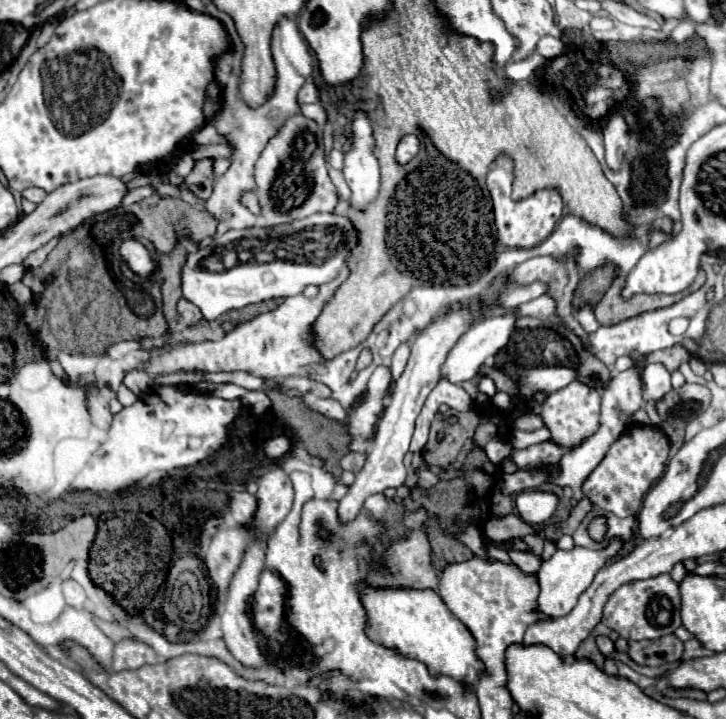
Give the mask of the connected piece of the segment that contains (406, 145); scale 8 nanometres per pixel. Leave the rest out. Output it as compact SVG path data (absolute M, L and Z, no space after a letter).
M404 136L400 140L398 150L396 150L396 160L400 164L404 164L404 162L412 160L416 156L416 152L418 152L418 138L416 136Z

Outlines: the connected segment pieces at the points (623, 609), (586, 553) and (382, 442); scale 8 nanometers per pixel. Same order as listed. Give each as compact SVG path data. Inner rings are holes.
M660 574L648 580L636 580L622 584L614 590L604 606L602 624L618 632L626 640L656 640L672 634L680 622L680 588L670 574Z
M610 540L608 548L604 550L588 550L588 548L578 548L574 546L570 552L556 550L554 556L548 562L542 562L542 568L538 572L538 582L540 582L540 594L536 600L534 612L540 612L548 618L562 618L570 614L580 598L580 594L592 584L596 572L622 548L620 540Z
M466 306L462 310L456 310L448 316L436 316L432 324L428 324L418 336L416 342L412 344L412 354L410 360L406 364L404 374L396 380L396 390L392 394L392 404L388 402L386 412L382 416L382 420L378 422L378 430L376 430L376 438L372 448L368 450L368 458L364 468L356 474L354 484L348 488L348 494L338 500L338 520L340 524L348 524L352 520L356 520L356 516L360 514L360 510L364 508L364 500L372 494L384 492L388 488L398 488L404 484L406 480L406 468L402 464L408 448L410 448L410 440L414 434L414 426L416 426L416 418L428 398L428 394L432 392L432 388L438 384L440 378L440 366L444 362L444 358L448 356L448 352L452 350L452 346L456 344L456 340L470 328L470 322L474 318L474 312L470 312Z

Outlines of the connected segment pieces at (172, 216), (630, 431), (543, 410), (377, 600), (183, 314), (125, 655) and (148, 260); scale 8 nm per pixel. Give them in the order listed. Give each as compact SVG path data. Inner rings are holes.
M156 192L150 198L146 198L138 204L132 204L132 210L136 210L136 214L142 216L142 238L152 240L152 244L158 252L170 252L178 234L186 234L192 240L200 242L206 236L214 236L216 226L218 226L218 220L210 212L206 212L202 208L196 208L192 204L186 204L180 198L160 196Z
M628 426L626 432L610 446L604 460L584 482L582 492L590 502L618 518L636 516L644 500L646 490L662 476L668 462L668 438L660 428L654 426Z
M572 382L566 388L552 392L544 404L540 404L540 406L530 404L530 410L544 418L544 424L550 428L550 432L558 444L574 448L579 446L582 440L586 440L590 434L596 432L598 416L600 416L600 396L596 390L592 390L588 386L584 386L580 382Z
M360 584L364 608L368 612L368 636L388 648L396 648L406 656L424 662L430 674L446 674L456 680L466 678L470 666L482 672L482 662L476 658L472 634L452 616L440 596L432 590L374 590Z
M180 300L178 302L178 318L190 328L190 326L196 326L200 320L202 320L202 312L188 300Z
M122 640L116 644L112 672L138 670L144 664L156 664L156 654L150 646L138 640Z
M126 238L126 240L122 240L118 252L120 252L120 260L122 260L134 274L138 274L138 276L142 276L142 278L146 278L146 276L150 276L150 274L154 274L154 272L158 270L158 264L156 264L156 260L152 258L150 250L148 250L144 244L140 244L136 238Z

